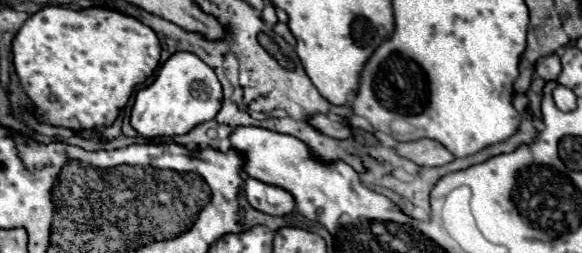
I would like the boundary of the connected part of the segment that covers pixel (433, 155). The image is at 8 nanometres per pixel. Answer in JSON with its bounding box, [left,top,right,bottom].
[394,139,454,167]

